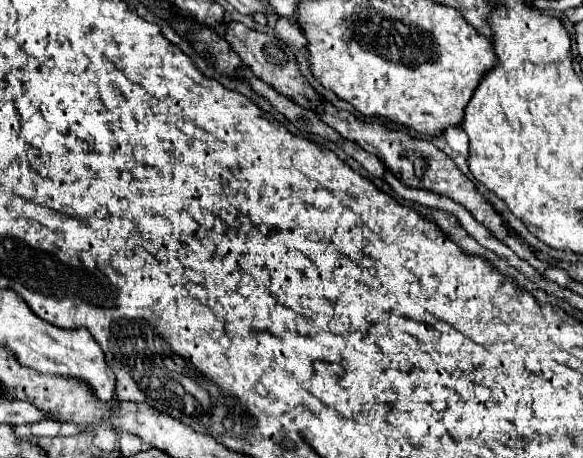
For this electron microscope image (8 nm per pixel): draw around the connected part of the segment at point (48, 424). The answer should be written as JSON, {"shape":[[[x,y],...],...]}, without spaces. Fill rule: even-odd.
{"shape":[[[44,419],[36,425],[32,425],[32,433],[34,435],[60,435],[60,429],[62,429],[62,421],[56,421],[56,419]]]}

